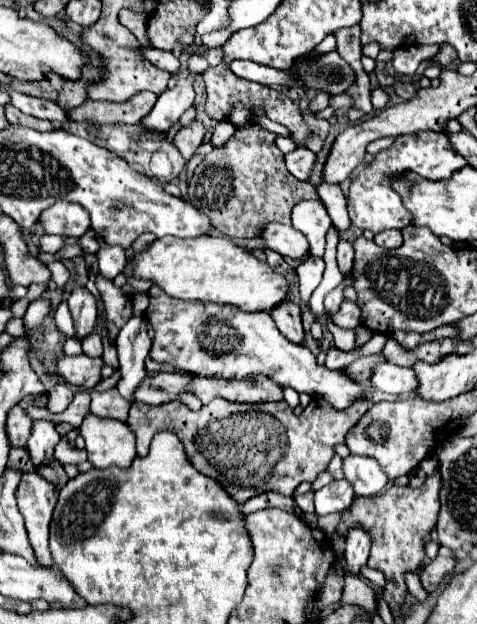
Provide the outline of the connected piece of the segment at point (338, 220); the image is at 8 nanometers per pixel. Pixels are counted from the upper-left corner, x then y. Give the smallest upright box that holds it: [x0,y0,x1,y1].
[317,183,351,233]

